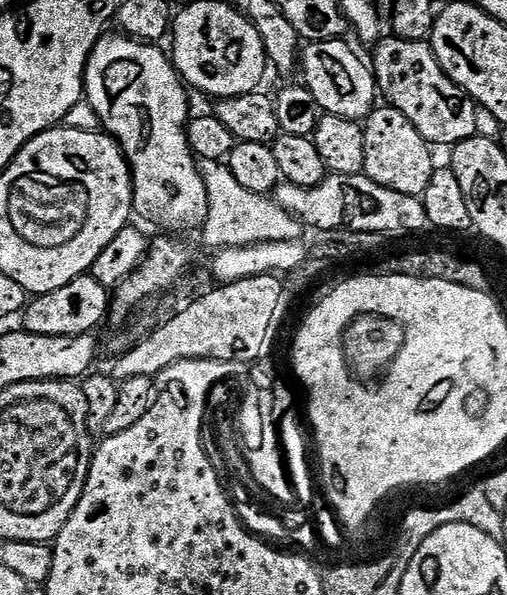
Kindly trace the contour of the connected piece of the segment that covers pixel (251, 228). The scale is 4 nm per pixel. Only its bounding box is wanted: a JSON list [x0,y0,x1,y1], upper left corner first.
[200,160,304,250]

